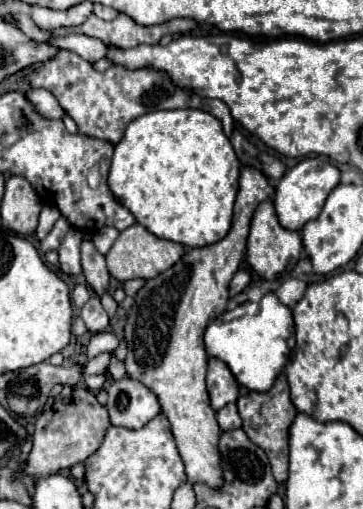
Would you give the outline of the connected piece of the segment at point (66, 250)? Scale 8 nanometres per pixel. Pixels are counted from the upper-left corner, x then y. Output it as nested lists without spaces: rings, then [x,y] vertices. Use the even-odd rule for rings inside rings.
[[[71,227],[67,231],[67,235],[63,237],[61,241],[61,247],[59,247],[59,265],[61,265],[61,271],[67,273],[67,275],[77,275],[81,273],[81,255],[79,255],[79,247],[81,247],[81,231]]]

